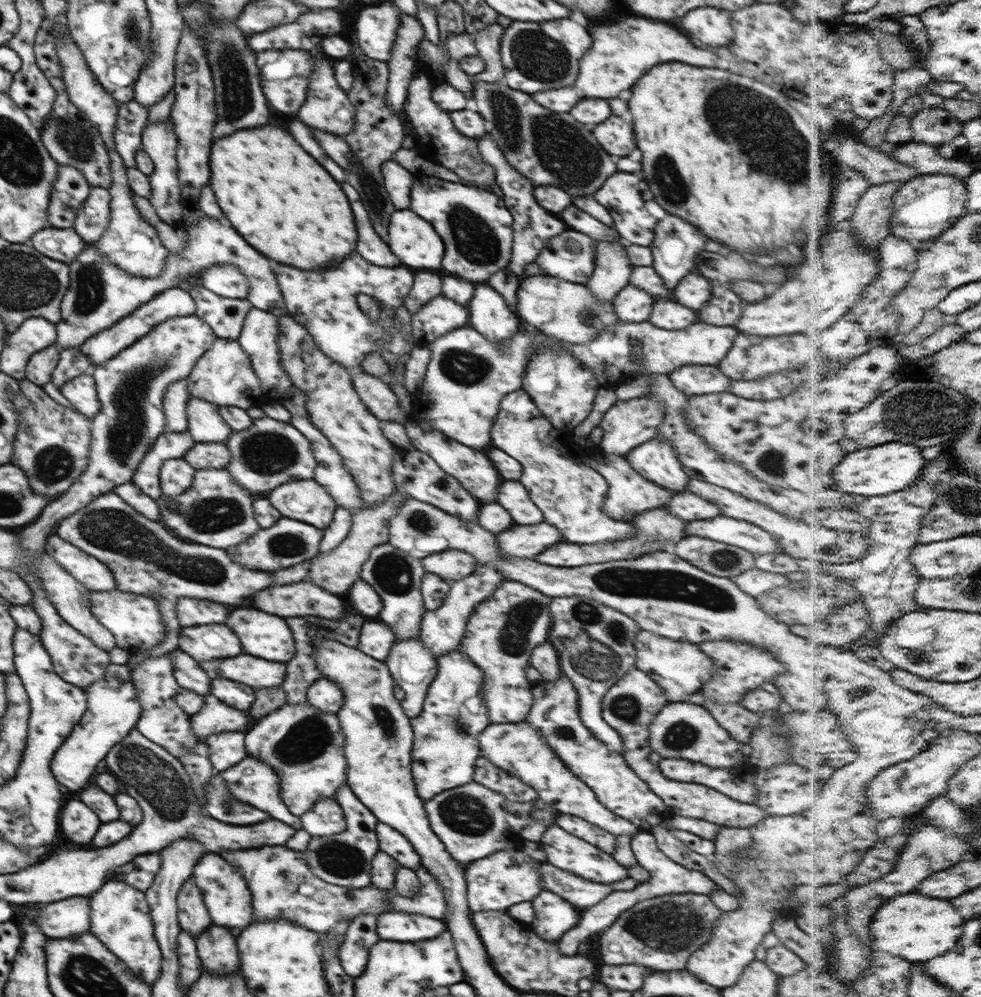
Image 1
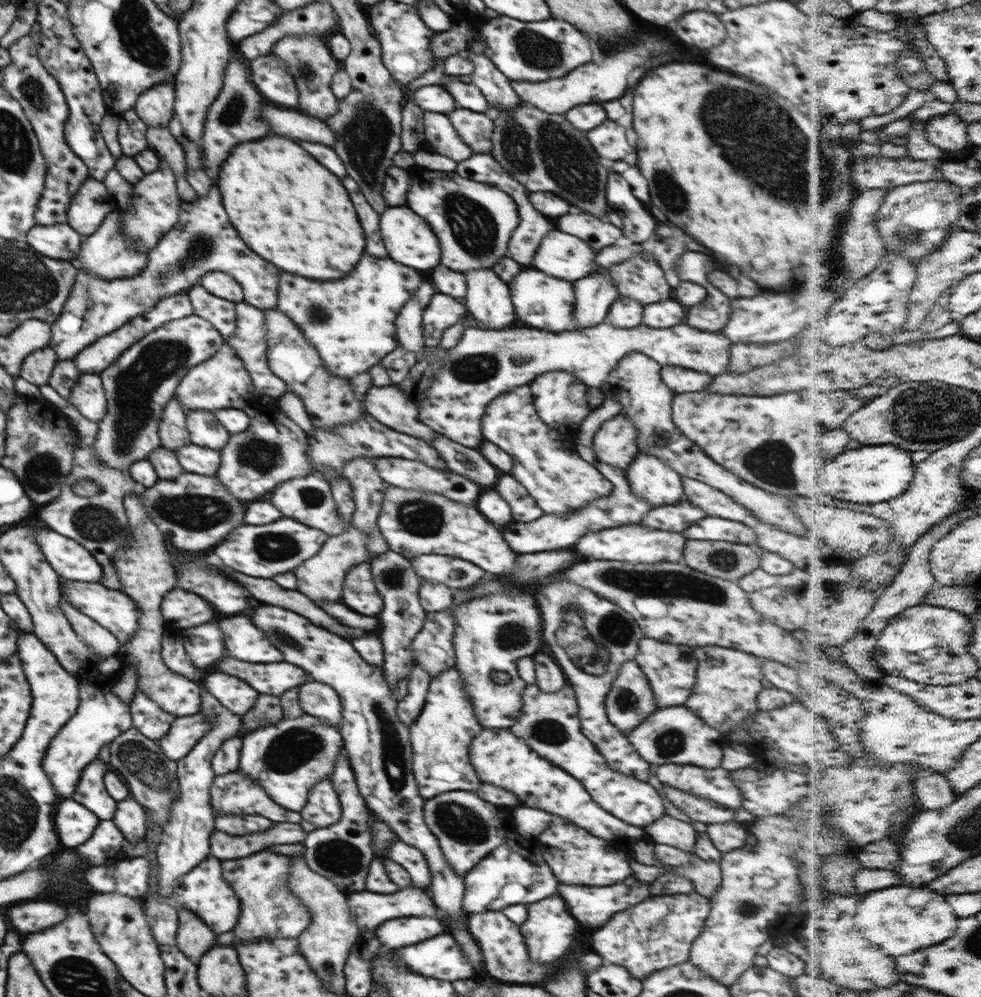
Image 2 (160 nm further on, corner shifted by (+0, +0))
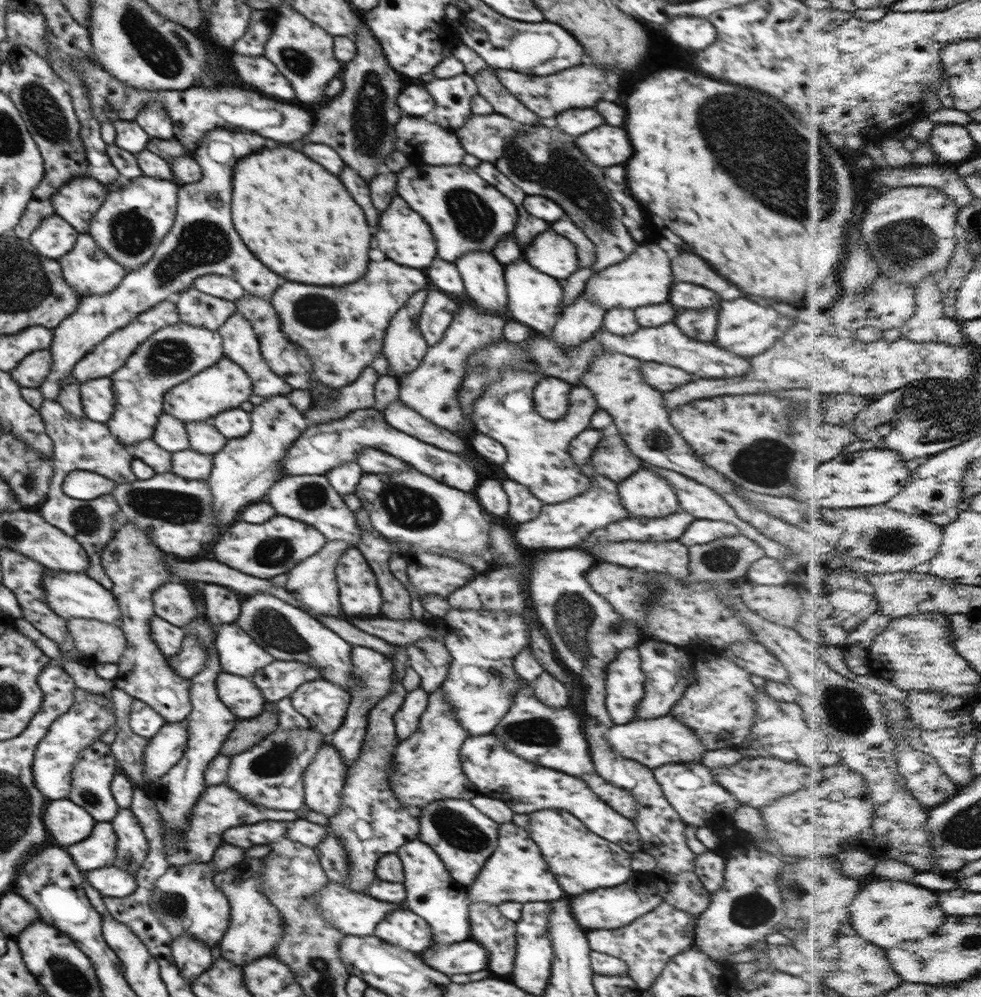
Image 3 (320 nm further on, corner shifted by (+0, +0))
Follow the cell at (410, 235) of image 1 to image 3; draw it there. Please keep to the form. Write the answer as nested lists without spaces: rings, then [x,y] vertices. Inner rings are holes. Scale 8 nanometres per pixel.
[[[398,193],[392,195],[388,208],[380,214],[378,232],[374,238],[378,240],[378,250],[382,250],[396,264],[404,264],[410,268],[428,268],[436,258],[436,241],[428,224],[416,212],[412,212],[412,208]]]

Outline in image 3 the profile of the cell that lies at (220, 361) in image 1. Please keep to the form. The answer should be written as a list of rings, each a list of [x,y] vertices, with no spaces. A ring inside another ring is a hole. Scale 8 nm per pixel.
[[[223,357],[192,378],[172,387],[164,397],[163,412],[184,423],[211,420],[221,412],[235,409],[249,400],[253,384],[246,371],[232,360]]]

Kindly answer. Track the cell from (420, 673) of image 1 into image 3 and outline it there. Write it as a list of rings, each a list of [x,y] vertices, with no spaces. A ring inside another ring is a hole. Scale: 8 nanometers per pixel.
[[[421,687],[411,690],[403,700],[400,710],[394,713],[395,734],[400,739],[418,730],[420,717],[428,704],[429,693]]]

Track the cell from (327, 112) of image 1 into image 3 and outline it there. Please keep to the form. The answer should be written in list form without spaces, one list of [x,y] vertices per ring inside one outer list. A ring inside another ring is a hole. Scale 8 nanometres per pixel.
[[[282,4],[268,9],[268,12],[270,11],[277,13],[278,20],[272,25],[272,36],[266,42],[264,57],[269,59],[290,82],[296,98],[302,102],[301,106],[310,108],[322,104],[327,98],[324,90],[329,79],[339,78],[344,67],[333,54],[334,37],[320,26],[308,21],[289,5]]]

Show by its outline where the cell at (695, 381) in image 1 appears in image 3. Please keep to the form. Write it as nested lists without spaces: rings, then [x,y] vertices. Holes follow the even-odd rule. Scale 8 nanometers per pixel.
[[[643,361],[640,365],[640,372],[647,384],[663,393],[674,390],[683,384],[690,383],[697,378],[695,375],[680,370],[680,368],[652,361]]]

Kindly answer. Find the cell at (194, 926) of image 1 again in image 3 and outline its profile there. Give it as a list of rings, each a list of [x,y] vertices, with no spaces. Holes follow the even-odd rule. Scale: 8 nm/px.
[[[185,933],[171,942],[171,953],[180,975],[186,981],[194,981],[211,967],[211,947],[194,936]]]

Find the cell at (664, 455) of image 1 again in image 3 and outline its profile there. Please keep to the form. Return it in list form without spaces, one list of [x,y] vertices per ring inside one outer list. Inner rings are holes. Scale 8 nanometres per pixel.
[[[640,468],[617,486],[631,518],[666,517],[680,510],[673,486],[653,468]]]

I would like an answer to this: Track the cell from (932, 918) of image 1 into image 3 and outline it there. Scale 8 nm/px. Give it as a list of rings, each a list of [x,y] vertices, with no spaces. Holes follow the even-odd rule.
[[[888,878],[870,882],[856,898],[856,908],[852,912],[856,930],[882,948],[892,948],[904,940],[928,938],[938,932],[938,928],[942,928],[948,918],[948,914],[940,906],[940,898],[936,892],[910,882],[894,882]]]

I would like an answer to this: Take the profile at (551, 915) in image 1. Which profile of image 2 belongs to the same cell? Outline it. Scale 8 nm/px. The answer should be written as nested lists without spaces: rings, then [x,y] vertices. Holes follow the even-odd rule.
[[[552,896],[552,898],[538,900],[527,905],[527,909],[527,919],[519,927],[524,942],[528,946],[528,954],[530,954],[532,962],[544,964],[544,962],[554,962],[560,956],[566,956],[566,950],[572,944],[572,934],[574,934],[574,928],[576,928],[576,920],[566,910],[564,900],[558,898],[558,896]]]

